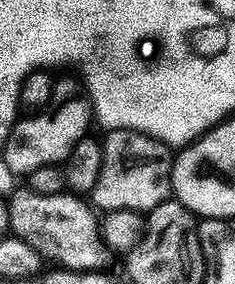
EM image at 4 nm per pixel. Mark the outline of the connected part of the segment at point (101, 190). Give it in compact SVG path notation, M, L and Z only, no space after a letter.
M108 131L105 136L102 139L104 145L102 173L98 173L98 181L90 193L91 202L101 212L141 213L153 211L159 203L166 202L172 195L174 155L169 147L137 131Z

